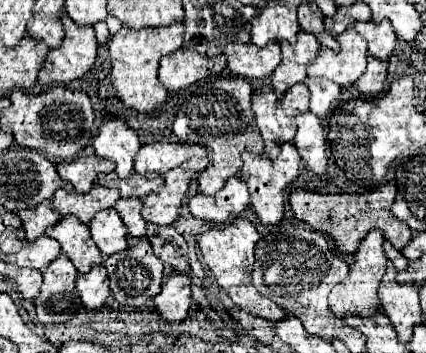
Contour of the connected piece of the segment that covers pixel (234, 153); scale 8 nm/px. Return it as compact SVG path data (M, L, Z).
M213 78L203 82L203 146L209 152L209 166L199 172L199 188L201 192L215 196L227 178L239 174L243 160L243 150L261 154L263 152L263 140L255 126L255 116L251 110L251 94L253 88L245 78Z

